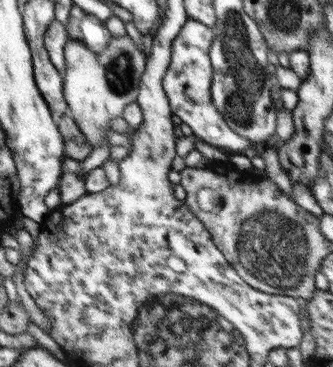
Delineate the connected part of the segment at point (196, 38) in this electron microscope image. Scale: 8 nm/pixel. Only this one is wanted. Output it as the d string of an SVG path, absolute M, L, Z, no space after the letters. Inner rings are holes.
M189 18L182 26L179 36L172 42L171 63L163 77L163 88L173 115L180 117L182 123L186 123L192 129L193 135L210 145L224 147L240 154L248 147L253 149L255 145L228 127L211 96L213 70L209 59L209 47L216 32L215 26L208 27Z

